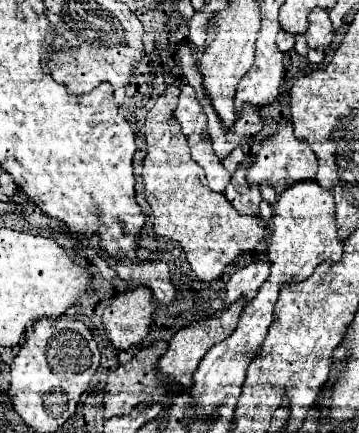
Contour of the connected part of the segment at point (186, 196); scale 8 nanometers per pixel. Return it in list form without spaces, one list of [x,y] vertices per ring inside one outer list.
[[[174,85],[166,87],[164,93],[158,97],[156,107],[152,107],[144,119],[144,133],[146,133],[146,143],[148,143],[148,155],[142,165],[144,193],[146,193],[146,201],[150,203],[152,211],[154,211],[156,235],[178,241],[182,245],[182,249],[186,251],[188,263],[190,263],[192,271],[198,275],[198,279],[204,283],[210,283],[224,271],[224,267],[234,257],[238,257],[244,251],[252,251],[264,239],[266,229],[262,227],[260,217],[236,215],[234,207],[228,203],[228,199],[222,193],[214,193],[208,189],[208,185],[204,185],[204,171],[200,169],[200,165],[196,165],[196,161],[192,161],[192,157],[188,153],[186,137],[180,131],[180,125],[174,117],[174,109],[178,105],[178,95],[180,95],[178,87],[174,87]]]

